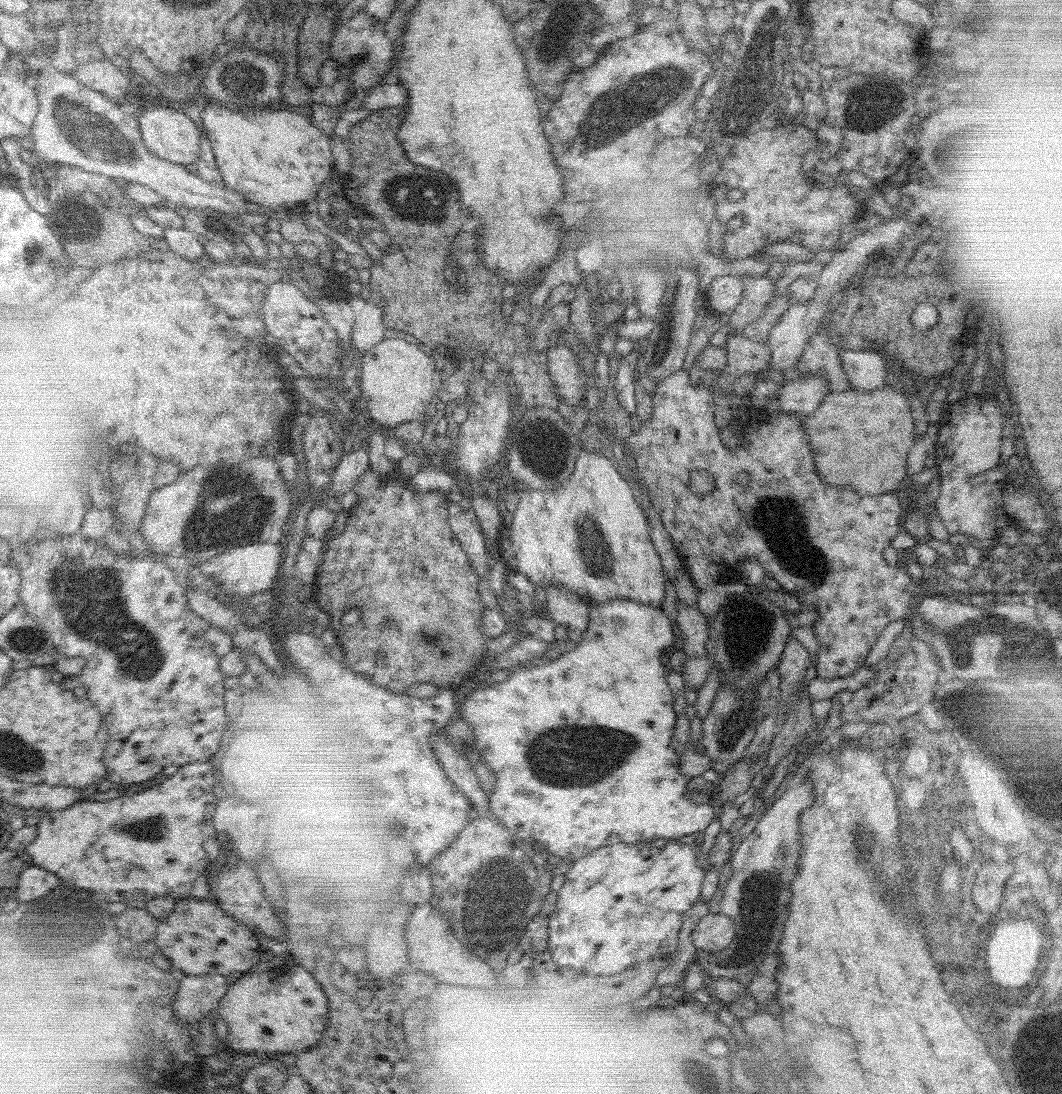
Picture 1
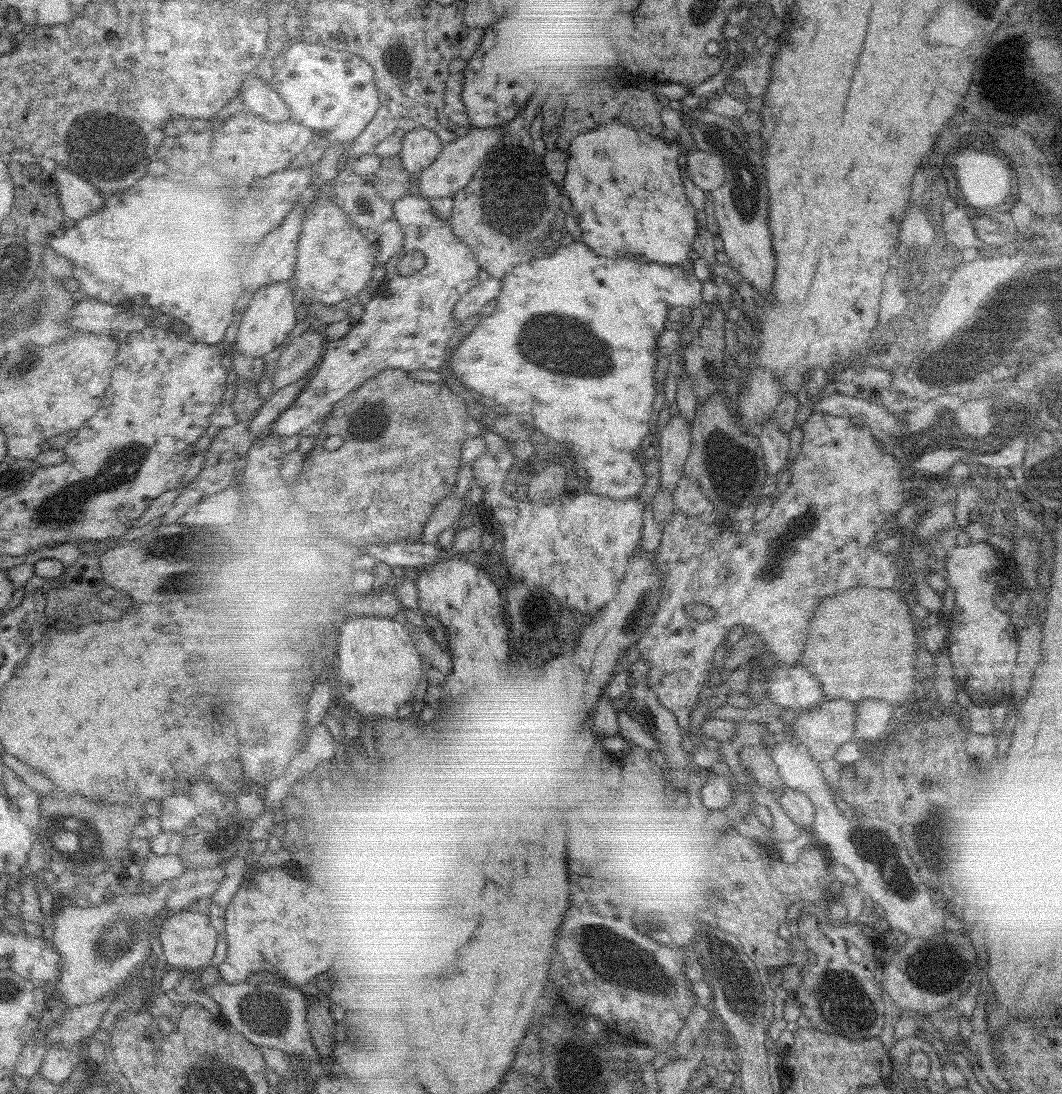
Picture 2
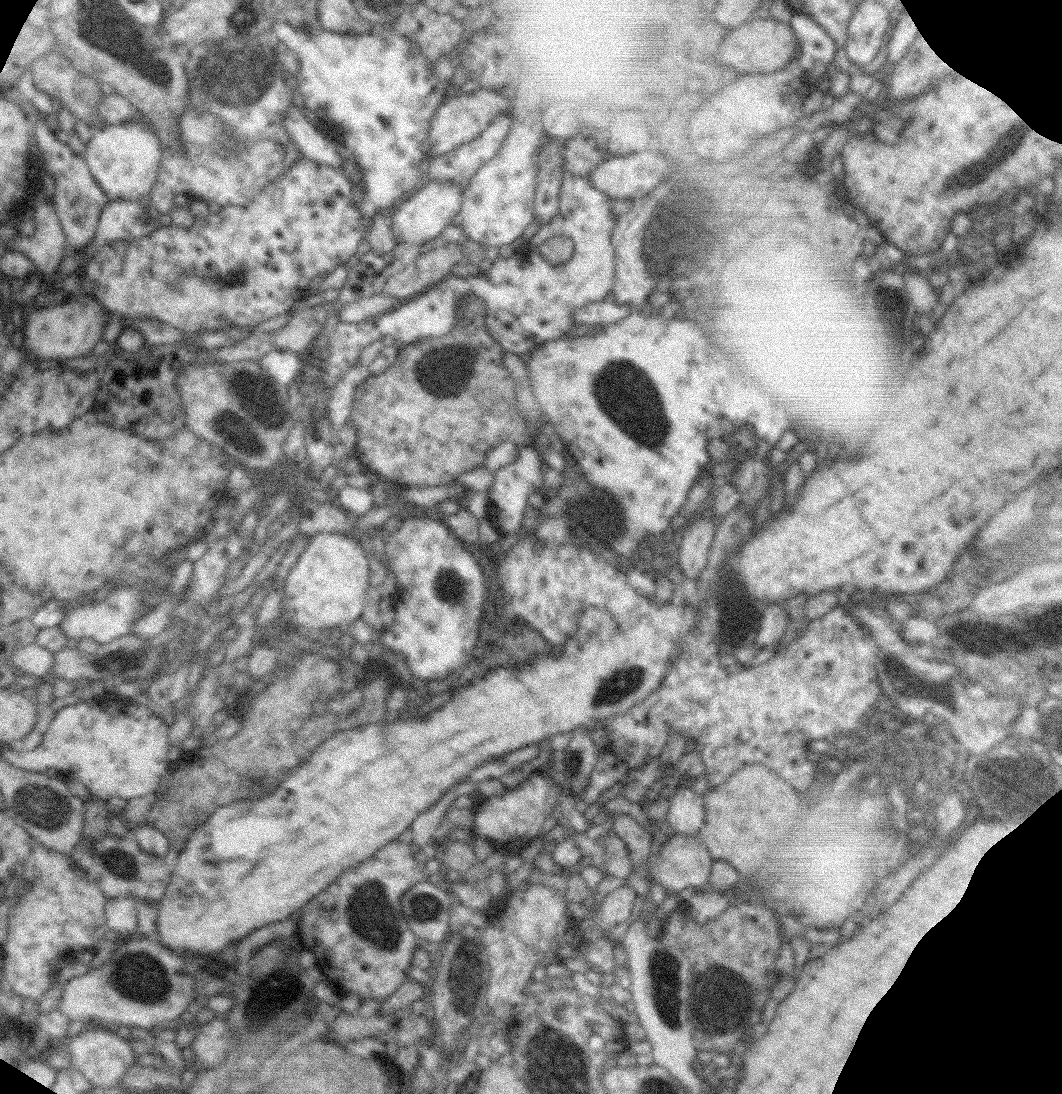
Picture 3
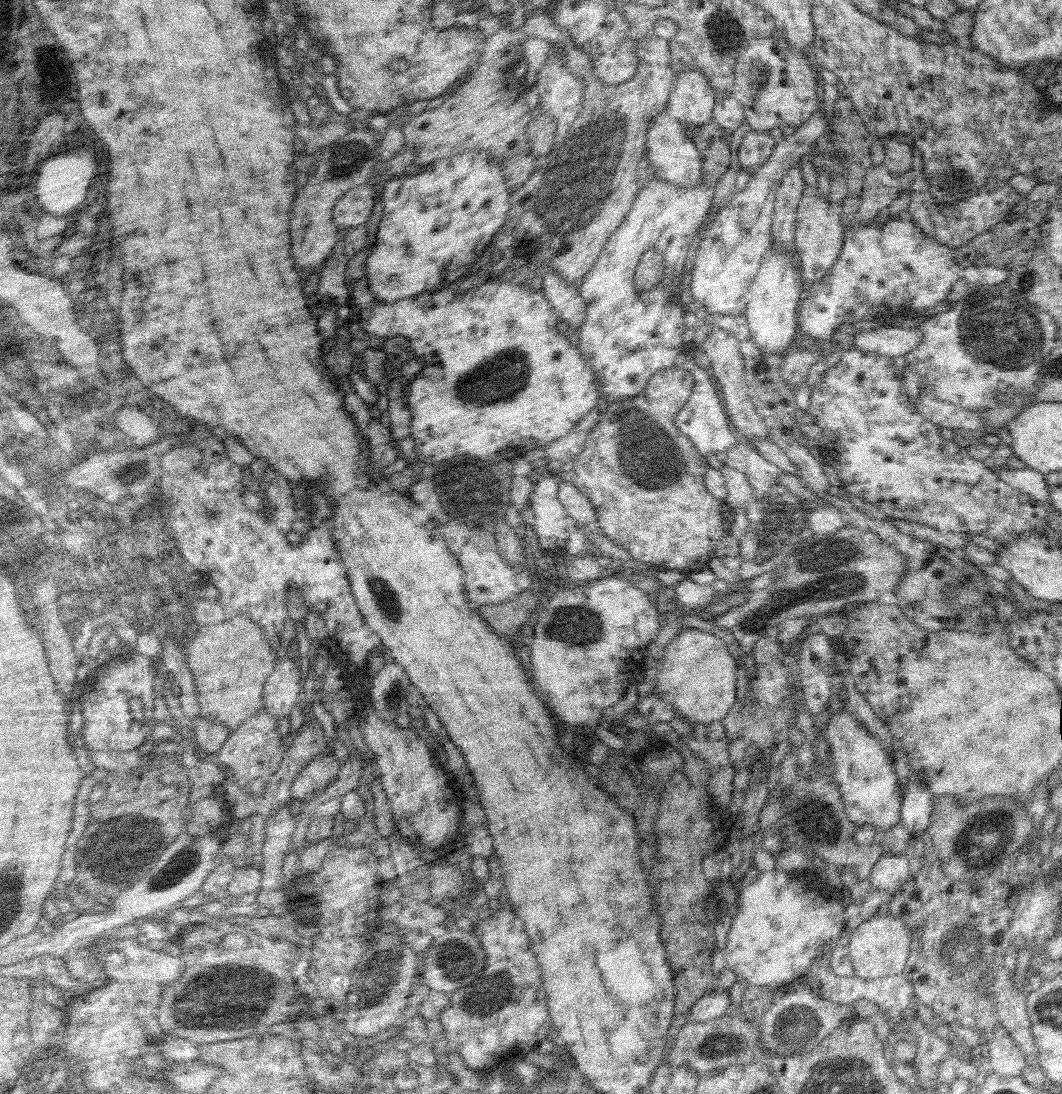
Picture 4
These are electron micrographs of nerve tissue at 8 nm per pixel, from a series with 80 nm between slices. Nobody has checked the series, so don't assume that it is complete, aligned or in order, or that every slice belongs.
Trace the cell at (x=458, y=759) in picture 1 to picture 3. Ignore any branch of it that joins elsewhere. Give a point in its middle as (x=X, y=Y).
(x=602, y=313)

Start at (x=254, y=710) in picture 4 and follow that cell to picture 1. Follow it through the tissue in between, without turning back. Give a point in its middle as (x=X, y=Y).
(x=860, y=439)

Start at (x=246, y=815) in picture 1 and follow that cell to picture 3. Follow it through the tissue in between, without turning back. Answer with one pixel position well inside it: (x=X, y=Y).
(x=461, y=166)

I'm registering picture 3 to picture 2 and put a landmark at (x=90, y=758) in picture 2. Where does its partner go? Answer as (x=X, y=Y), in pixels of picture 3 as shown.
(x=44, y=542)

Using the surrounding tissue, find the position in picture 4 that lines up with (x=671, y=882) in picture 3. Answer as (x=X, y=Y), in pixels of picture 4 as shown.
(x=244, y=771)

